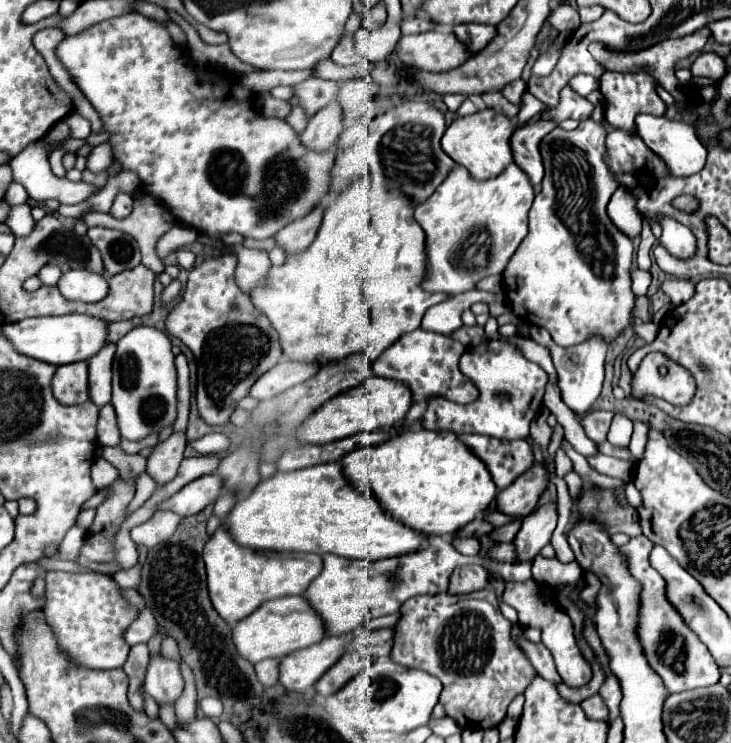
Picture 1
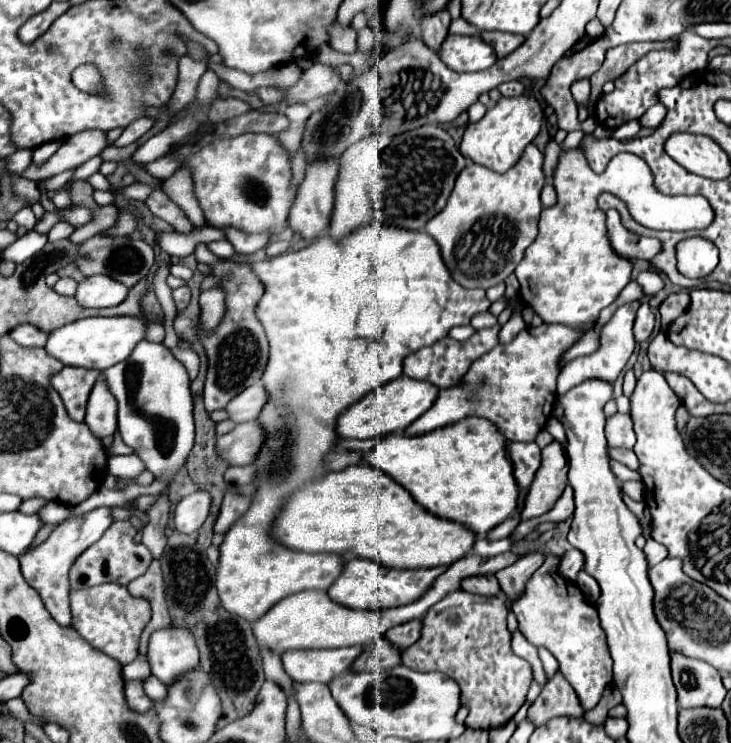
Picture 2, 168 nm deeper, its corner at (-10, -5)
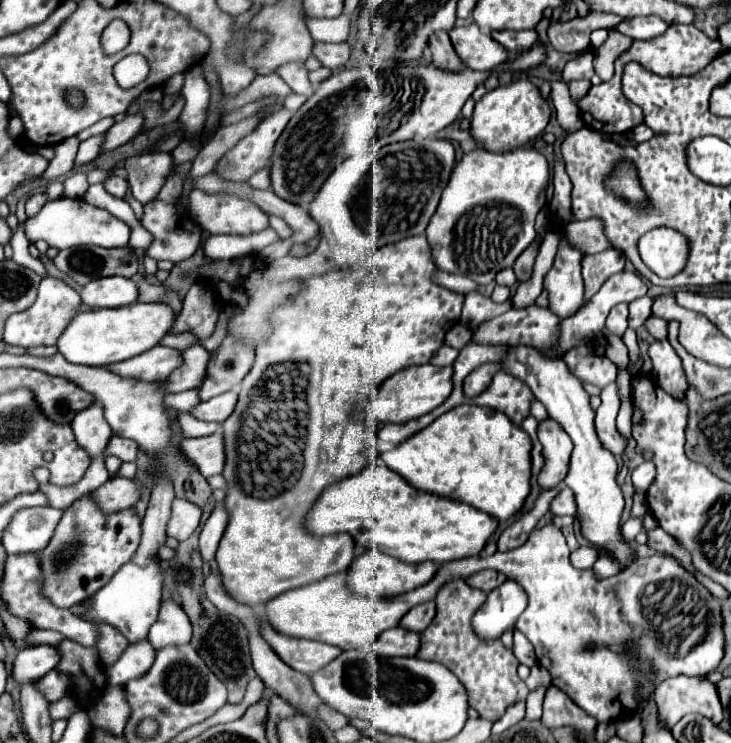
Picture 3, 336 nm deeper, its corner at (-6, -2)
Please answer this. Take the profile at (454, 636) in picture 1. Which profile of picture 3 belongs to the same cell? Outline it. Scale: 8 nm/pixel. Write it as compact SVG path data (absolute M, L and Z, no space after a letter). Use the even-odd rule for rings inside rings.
M453 579L441 585L435 597L437 615L421 633L421 649L417 657L445 665L467 687L471 707L477 709L481 717L497 721L509 705L527 699L529 689L517 675L519 661L515 655L505 649L501 641L479 641L479 637L471 631L471 617L485 599L487 595L481 589L469 587L465 579Z

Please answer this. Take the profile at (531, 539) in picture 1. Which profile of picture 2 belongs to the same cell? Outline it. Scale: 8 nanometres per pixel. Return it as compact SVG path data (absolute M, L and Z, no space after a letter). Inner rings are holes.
M535 550L535 552L529 552L529 554L521 556L515 564L499 570L495 576L497 576L499 584L501 584L501 590L511 600L515 600L523 592L527 580L533 576L533 572L541 566L543 560L545 560L545 552Z

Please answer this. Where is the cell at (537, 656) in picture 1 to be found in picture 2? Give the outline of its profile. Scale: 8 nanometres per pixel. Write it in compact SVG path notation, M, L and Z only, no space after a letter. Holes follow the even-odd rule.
M555 672L555 676L547 682L547 686L541 690L539 698L529 706L527 712L527 718L535 726L555 716L583 716L579 698L561 672Z

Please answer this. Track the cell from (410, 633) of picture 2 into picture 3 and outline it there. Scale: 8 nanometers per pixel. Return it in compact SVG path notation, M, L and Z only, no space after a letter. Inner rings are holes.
M427 601L421 605L415 605L403 619L401 619L401 627L409 629L409 631L423 631L427 629L427 625L433 621L437 609L435 609L435 601Z

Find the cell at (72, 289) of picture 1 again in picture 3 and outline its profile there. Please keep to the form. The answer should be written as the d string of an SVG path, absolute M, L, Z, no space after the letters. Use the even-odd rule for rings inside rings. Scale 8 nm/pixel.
M103 277L87 283L81 291L81 299L87 307L123 307L137 301L137 285L125 277Z

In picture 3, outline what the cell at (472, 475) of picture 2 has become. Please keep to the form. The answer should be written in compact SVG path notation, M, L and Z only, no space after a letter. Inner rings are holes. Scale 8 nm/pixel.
M459 405L445 415L441 415L437 421L433 421L423 431L415 433L401 445L381 453L383 463L397 471L403 479L407 479L413 487L425 489L429 493L451 497L463 503L469 503L477 509L483 509L491 517L499 521L507 521L513 517L525 503L527 495L531 493L531 437L517 427L509 417L501 411L493 411L489 407L479 405Z

